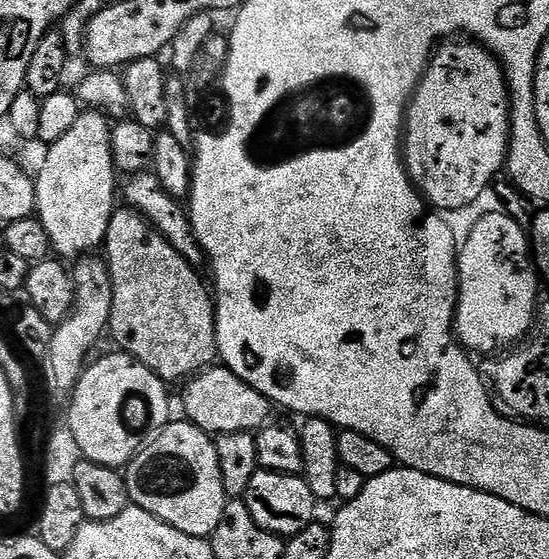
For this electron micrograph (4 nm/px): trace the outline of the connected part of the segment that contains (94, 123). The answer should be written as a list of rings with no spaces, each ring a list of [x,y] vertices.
[[[80,111],[69,132],[46,149],[47,157],[39,173],[34,173],[37,219],[49,234],[52,249],[60,252],[58,255],[64,261],[71,262],[102,249],[111,215],[117,211],[117,173],[111,149],[111,129],[112,125],[101,113]]]

